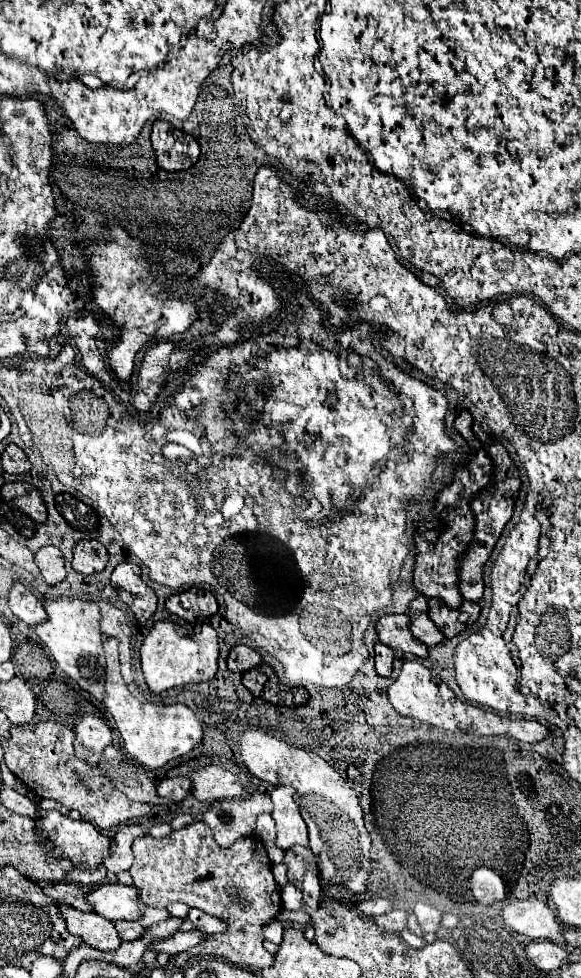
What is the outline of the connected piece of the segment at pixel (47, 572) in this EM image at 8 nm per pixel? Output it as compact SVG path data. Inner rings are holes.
M42 547L36 551L34 561L44 577L44 581L48 585L56 585L60 581L64 581L66 577L66 569L64 569L64 557L62 551L58 547Z

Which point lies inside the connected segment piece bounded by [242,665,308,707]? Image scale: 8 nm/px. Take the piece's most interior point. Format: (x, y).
(260, 681)

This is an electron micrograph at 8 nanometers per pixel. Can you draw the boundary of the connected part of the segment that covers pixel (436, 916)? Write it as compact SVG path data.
M416 903L414 905L414 915L418 917L418 923L420 923L420 929L424 933L436 933L440 929L440 919L442 919L442 913L432 907L432 905L426 905L426 903Z

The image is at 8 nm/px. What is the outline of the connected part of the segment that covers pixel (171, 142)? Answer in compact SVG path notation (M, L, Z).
M156 121L152 125L152 147L156 151L158 167L166 171L190 169L200 157L198 141L172 127L168 121Z

